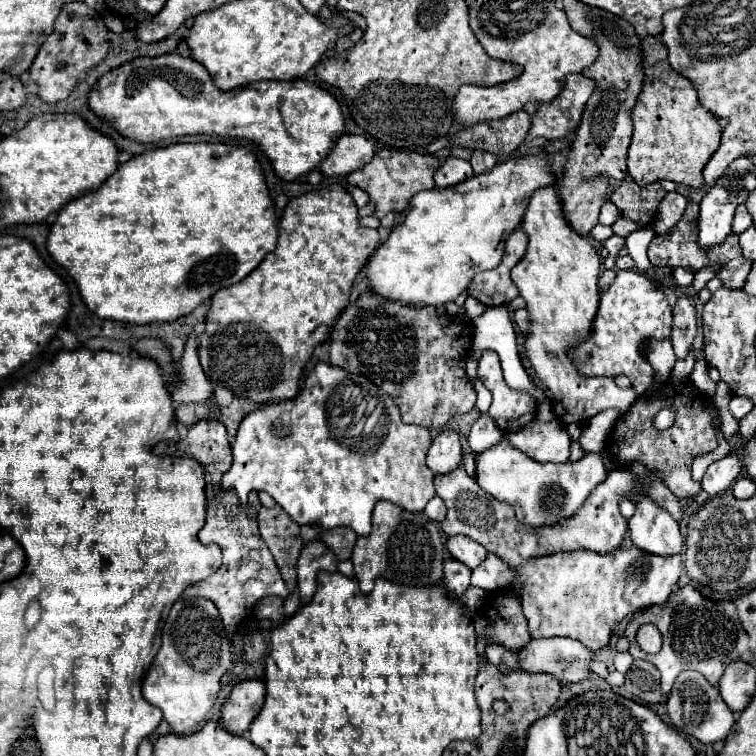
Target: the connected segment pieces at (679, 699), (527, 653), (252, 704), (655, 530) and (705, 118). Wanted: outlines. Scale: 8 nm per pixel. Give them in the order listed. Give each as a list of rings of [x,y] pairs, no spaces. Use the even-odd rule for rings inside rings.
[[[693,670],[679,674],[679,678],[667,698],[667,712],[669,712],[671,724],[675,728],[683,730],[689,736],[695,736],[703,744],[713,744],[717,740],[725,740],[735,724],[733,712],[723,702],[719,690],[715,686],[707,684],[707,680],[699,672],[693,672]]]
[[[541,638],[531,640],[527,648],[519,652],[519,668],[527,672],[547,672],[561,682],[561,686],[569,686],[587,678],[587,646],[573,638]]]
[[[243,680],[233,686],[221,708],[221,724],[235,736],[243,736],[265,702],[265,684],[259,680]]]
[[[635,488],[635,514],[629,520],[631,540],[637,548],[657,554],[657,556],[675,556],[683,550],[683,538],[675,518],[657,506],[649,496],[639,494]]]
[[[647,36],[643,40],[643,88],[633,106],[633,140],[629,146],[627,172],[637,186],[649,186],[659,180],[673,180],[689,188],[701,188],[703,166],[715,154],[721,142],[717,116],[701,106],[689,78],[677,74],[667,62],[667,50],[661,40]]]

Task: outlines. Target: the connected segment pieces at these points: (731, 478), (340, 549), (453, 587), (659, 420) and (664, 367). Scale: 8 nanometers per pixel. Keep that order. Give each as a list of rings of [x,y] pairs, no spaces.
[[[725,456],[723,460],[717,460],[707,468],[707,472],[701,480],[701,486],[713,498],[715,494],[729,490],[733,486],[733,482],[739,478],[741,470],[743,470],[743,466],[741,466],[739,456]]]
[[[333,528],[319,536],[319,540],[328,548],[331,548],[337,560],[349,560],[351,550],[355,546],[357,534],[351,528]]]
[[[455,560],[445,562],[445,588],[449,594],[461,596],[469,588],[469,580],[471,580],[471,570],[467,566]]]
[[[663,408],[659,410],[659,414],[655,416],[655,428],[658,430],[665,430],[673,425],[675,419],[675,411],[673,408]]]
[[[655,340],[655,342],[649,342],[647,360],[653,364],[655,380],[657,382],[667,382],[677,358],[673,354],[673,346],[671,346],[669,340],[661,340],[661,342]]]

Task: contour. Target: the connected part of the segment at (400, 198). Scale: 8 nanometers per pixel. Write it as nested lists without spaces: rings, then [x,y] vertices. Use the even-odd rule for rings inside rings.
[[[377,150],[373,160],[347,174],[347,182],[365,190],[375,202],[377,202],[377,212],[375,218],[383,218],[389,212],[403,212],[409,204],[409,200],[421,192],[421,190],[431,190],[435,188],[433,184],[433,174],[439,166],[439,160],[431,154],[417,154],[417,152],[399,152],[399,150]]]

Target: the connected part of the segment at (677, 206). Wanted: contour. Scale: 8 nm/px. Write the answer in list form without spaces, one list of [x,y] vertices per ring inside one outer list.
[[[669,192],[659,206],[655,224],[651,226],[655,230],[655,234],[669,234],[677,226],[685,208],[687,208],[687,198],[681,196],[679,192]]]

